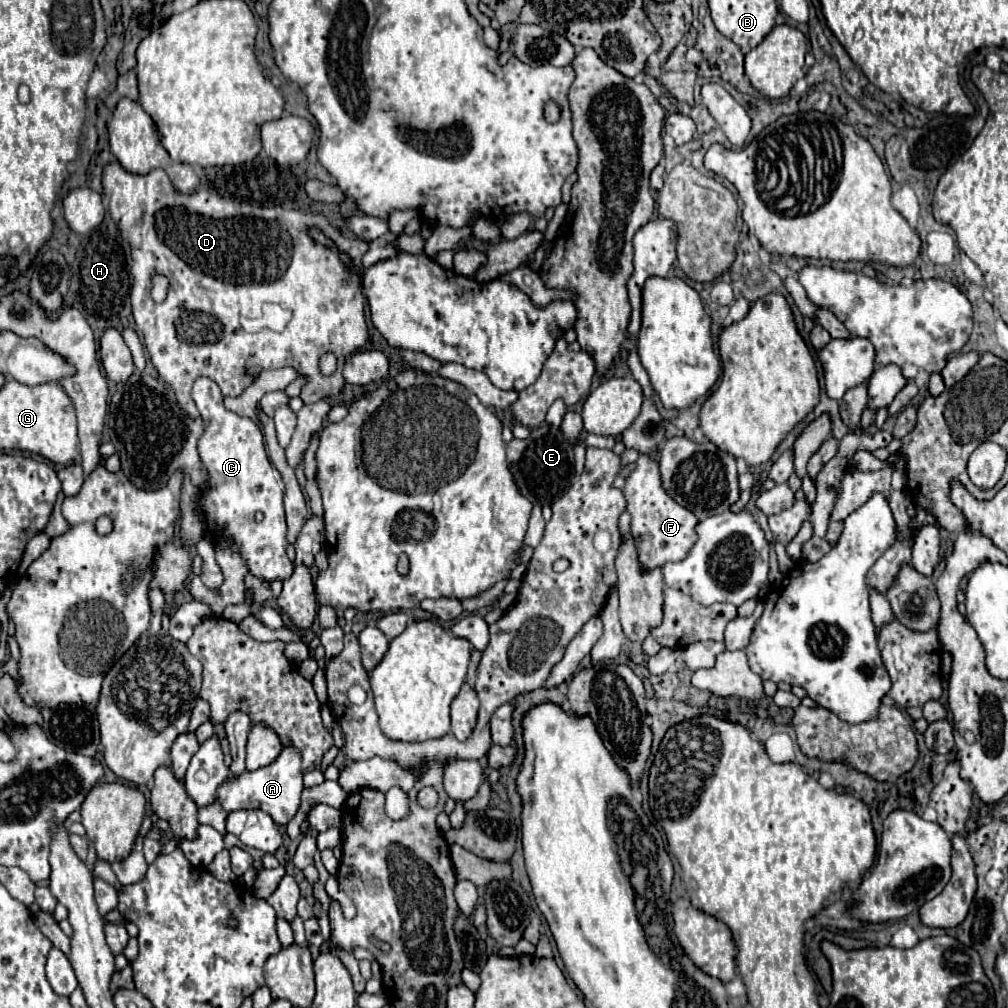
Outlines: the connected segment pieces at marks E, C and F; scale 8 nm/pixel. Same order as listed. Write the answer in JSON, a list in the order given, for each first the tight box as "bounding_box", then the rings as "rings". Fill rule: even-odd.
[{"bounding_box":[507,423,575,507],"rings":[[[549,423],[531,429],[531,435],[527,439],[513,439],[511,443],[507,443],[507,463],[517,481],[519,491],[533,505],[541,505],[541,507],[547,507],[555,499],[559,499],[569,489],[571,479],[575,475],[573,447],[565,439],[563,431]]]},{"bounding_box":[193,377,293,581],"rings":[[[199,377],[193,385],[193,401],[201,413],[201,417],[207,421],[207,429],[203,437],[199,439],[199,455],[209,471],[209,481],[205,489],[201,491],[199,497],[199,507],[197,513],[203,517],[203,521],[213,521],[215,527],[207,533],[207,537],[217,543],[221,537],[231,535],[235,543],[239,545],[243,557],[247,559],[249,571],[265,581],[271,579],[287,579],[293,573],[293,563],[287,559],[285,547],[287,547],[287,525],[285,525],[285,511],[283,511],[283,493],[285,485],[279,475],[279,471],[270,463],[267,453],[265,453],[265,443],[263,443],[263,433],[261,429],[245,417],[239,417],[233,411],[227,411],[223,407],[223,393],[207,377]],[[255,513],[263,513],[263,521],[255,519]]]},{"bounding_box":[623,455,697,569],"rings":[[[641,455],[637,461],[635,471],[627,477],[627,485],[623,489],[627,499],[627,511],[631,513],[631,533],[637,539],[639,549],[639,561],[645,569],[661,567],[667,561],[681,561],[691,551],[691,547],[697,541],[695,525],[697,517],[677,505],[661,487],[657,461],[649,455]]]}]

